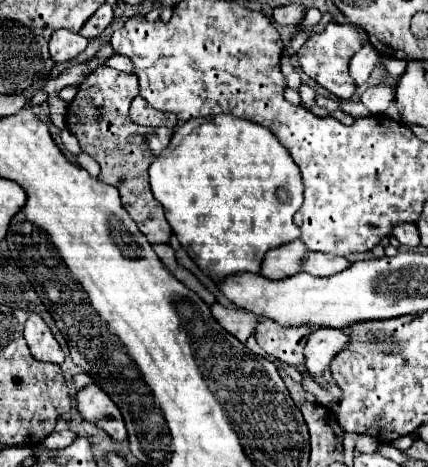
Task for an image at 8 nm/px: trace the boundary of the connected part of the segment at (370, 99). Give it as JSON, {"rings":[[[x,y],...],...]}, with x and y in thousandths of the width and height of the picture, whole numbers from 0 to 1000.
{"rings":[[[909,180],[862,184],[843,201],[843,218],[857,227],[857,236],[867,236],[867,244],[895,244],[918,210],[923,210],[923,193]]]}

